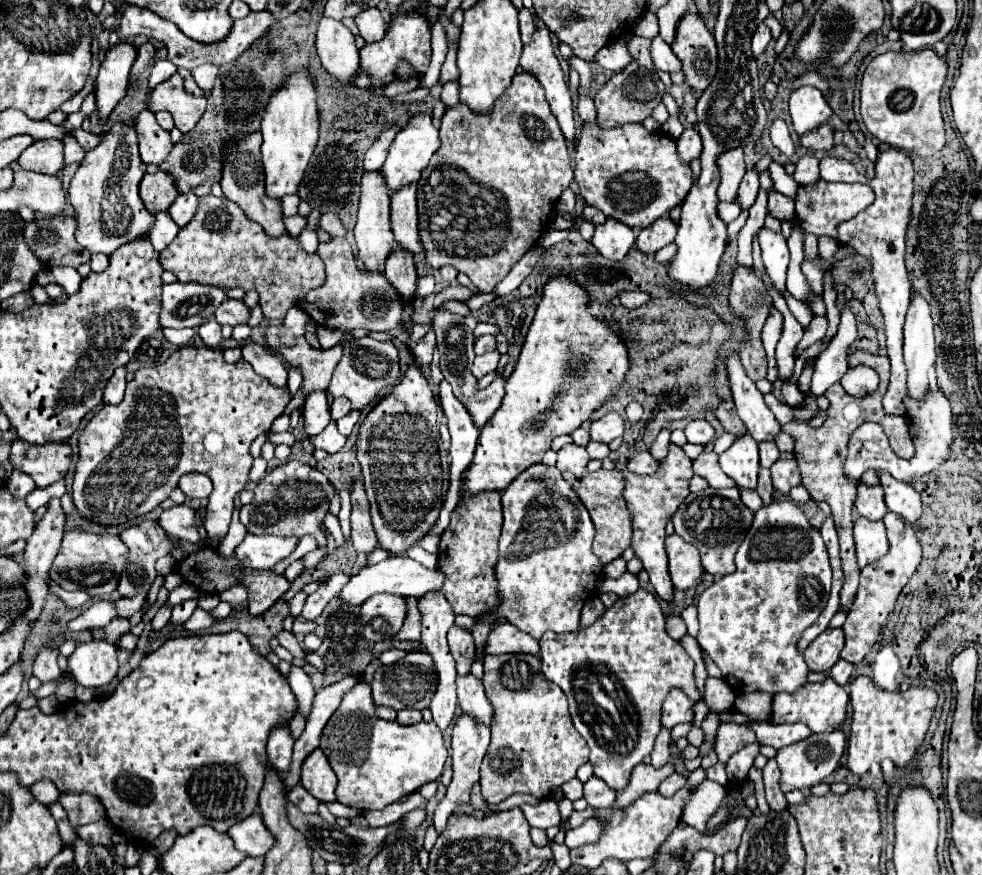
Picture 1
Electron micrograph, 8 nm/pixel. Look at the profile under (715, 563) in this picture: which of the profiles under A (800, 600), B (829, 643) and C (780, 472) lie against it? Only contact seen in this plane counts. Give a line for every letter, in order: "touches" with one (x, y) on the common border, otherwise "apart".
A: touches (738, 547)
B: apart
C: apart

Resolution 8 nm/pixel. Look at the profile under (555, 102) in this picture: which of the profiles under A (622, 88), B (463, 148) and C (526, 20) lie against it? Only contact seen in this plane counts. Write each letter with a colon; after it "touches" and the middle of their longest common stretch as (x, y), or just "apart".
A: apart
B: touches (547, 103)
C: touches (531, 37)

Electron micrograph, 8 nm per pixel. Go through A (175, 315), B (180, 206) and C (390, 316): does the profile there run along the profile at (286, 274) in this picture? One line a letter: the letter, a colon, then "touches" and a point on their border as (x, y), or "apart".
A: touches (203, 283)
B: touches (194, 215)
C: touches (324, 274)

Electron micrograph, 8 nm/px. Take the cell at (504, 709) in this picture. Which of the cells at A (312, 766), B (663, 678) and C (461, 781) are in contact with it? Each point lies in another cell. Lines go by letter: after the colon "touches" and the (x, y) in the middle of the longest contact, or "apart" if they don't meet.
A: apart
B: touches (568, 706)
C: touches (485, 754)

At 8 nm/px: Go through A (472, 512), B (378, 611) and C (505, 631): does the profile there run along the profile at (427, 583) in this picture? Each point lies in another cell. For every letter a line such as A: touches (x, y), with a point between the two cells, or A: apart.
A: touches (444, 577)
B: touches (382, 593)
C: apart

